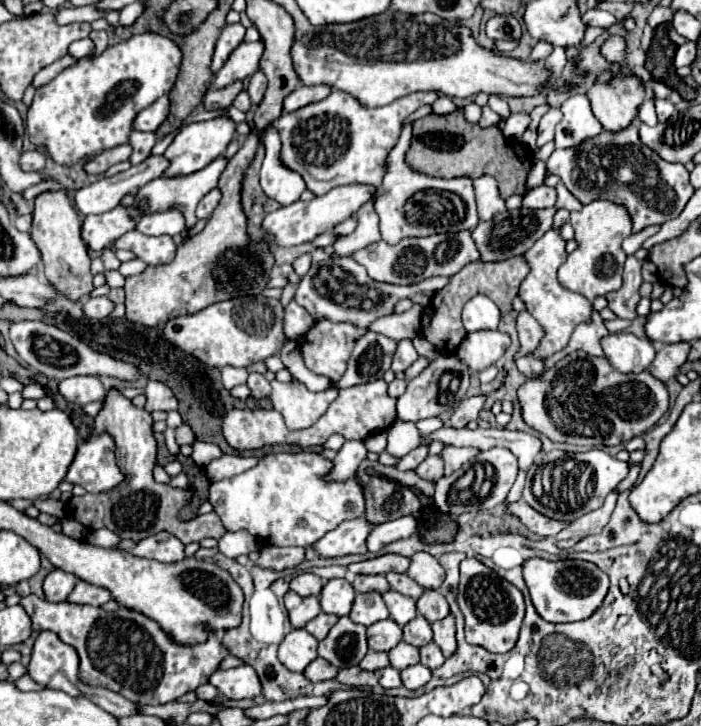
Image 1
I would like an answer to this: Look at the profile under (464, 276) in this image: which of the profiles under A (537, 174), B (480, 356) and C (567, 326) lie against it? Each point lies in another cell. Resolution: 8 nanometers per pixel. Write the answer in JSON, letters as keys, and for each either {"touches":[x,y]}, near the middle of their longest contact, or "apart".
{"A":"apart","B":{"touches":[460,343]},"C":{"touches":[526,274]}}

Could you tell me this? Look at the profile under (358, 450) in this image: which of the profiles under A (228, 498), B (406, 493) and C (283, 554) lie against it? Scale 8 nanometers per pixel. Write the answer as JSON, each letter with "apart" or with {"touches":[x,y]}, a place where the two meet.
{"A":{"touches":[334,480]},"B":{"touches":[358,466]},"C":"apart"}

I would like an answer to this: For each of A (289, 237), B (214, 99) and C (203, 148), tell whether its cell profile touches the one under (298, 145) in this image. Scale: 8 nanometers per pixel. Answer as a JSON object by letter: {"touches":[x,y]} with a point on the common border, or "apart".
{"A":{"touches":[348,184]},"B":"apart","C":"apart"}

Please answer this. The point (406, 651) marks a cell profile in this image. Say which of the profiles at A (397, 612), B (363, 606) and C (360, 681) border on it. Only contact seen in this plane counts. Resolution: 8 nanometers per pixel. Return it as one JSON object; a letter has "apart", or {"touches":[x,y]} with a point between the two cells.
{"A":"apart","B":"apart","C":"apart"}

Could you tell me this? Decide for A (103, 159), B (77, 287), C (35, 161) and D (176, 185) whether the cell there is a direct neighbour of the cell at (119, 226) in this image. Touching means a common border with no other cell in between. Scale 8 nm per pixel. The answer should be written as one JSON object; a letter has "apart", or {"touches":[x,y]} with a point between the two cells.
{"A":"apart","B":{"touches":[81,237]},"C":"apart","D":{"touches":[142,202]}}

